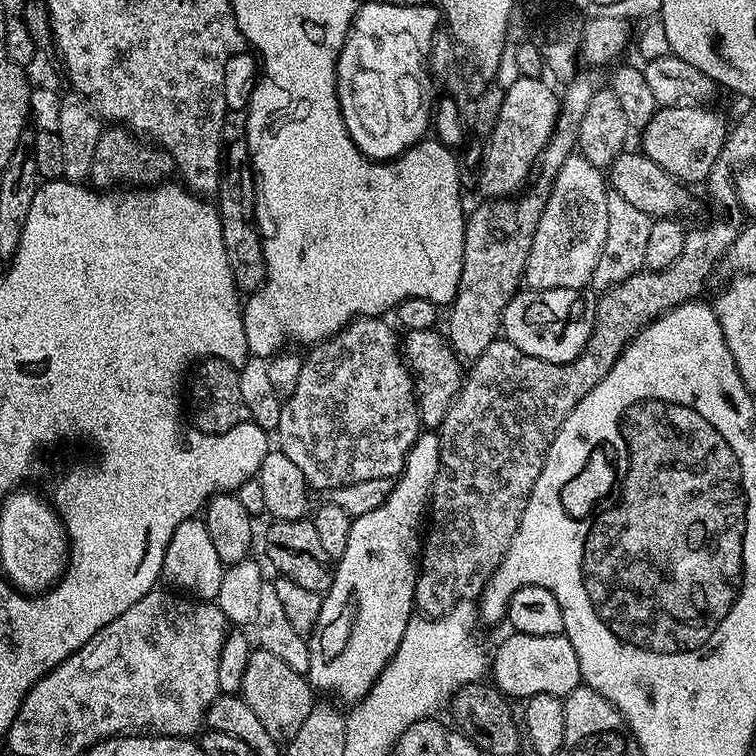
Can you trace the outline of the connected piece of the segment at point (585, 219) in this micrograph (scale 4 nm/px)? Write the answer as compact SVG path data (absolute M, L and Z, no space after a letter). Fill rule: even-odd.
M573 154L562 162L556 179L552 181L552 193L542 210L534 242L530 246L530 258L523 278L528 288L584 288L591 281L602 242L606 242L606 198L609 191L605 173L590 166L584 156Z

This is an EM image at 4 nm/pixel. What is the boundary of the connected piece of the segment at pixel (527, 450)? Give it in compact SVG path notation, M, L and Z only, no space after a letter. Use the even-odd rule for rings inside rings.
M716 220L713 224L708 224L705 228L687 229L688 237L686 238L686 246L682 246L682 254L670 266L666 266L657 272L645 270L634 274L630 278L626 278L626 282L618 282L618 286L613 288L605 288L599 293L598 299L595 301L596 317L594 318L594 330L590 336L590 342L586 344L582 350L582 354L578 358L574 358L565 364L555 364L554 362L546 362L542 358L534 358L530 354L522 354L522 350L518 350L518 346L514 346L509 340L498 338L490 346L486 346L486 350L482 350L482 354L477 360L471 361L469 370L463 377L460 390L456 397L452 400L452 405L448 407L448 411L444 413L444 420L440 423L438 435L440 438L440 465L438 466L438 474L434 478L434 486L432 487L432 499L430 501L430 519L426 524L426 535L422 540L422 555L418 561L418 575L416 578L416 603L415 607L420 608L425 617L435 618L444 616L454 606L465 602L472 602L479 597L480 593L488 585L488 579L498 571L500 564L504 560L504 555L510 550L510 542L514 542L514 534L518 534L518 526L522 514L526 510L526 502L530 498L530 494L534 490L534 482L538 482L538 478L542 474L542 466L548 457L550 446L554 442L554 438L558 434L558 430L566 422L566 418L574 410L574 406L578 406L578 402L582 402L582 398L586 398L586 394L590 390L594 390L594 386L598 386L598 382L602 382L602 378L606 378L606 374L610 374L610 370L614 366L614 362L618 362L618 358L624 352L624 347L642 331L647 324L653 324L656 319L662 314L666 314L670 309L676 308L680 304L687 304L695 301L696 296L704 288L704 283L712 276L712 271L716 268L716 263L719 265L723 261L728 248L736 241L738 224L732 220Z

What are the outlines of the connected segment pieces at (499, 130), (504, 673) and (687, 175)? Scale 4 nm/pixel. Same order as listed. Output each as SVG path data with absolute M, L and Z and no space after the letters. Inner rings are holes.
M517 75L515 79L512 85L504 88L502 108L498 110L492 133L483 141L484 157L480 163L478 188L488 198L508 198L519 193L533 175L540 155L556 131L556 119L560 113L557 93L552 93L543 79L535 80L522 75Z
M512 632L500 644L496 656L490 660L490 676L495 687L509 698L527 698L538 694L569 696L575 688L581 687L578 654L570 646L567 636L539 636Z
M674 106L673 108L657 107L650 122L639 133L639 147L645 156L649 156L662 170L675 176L681 182L688 180L707 181L712 172L714 162L722 150L724 140L730 131L729 125L724 125L724 120L716 112L711 112L711 107Z

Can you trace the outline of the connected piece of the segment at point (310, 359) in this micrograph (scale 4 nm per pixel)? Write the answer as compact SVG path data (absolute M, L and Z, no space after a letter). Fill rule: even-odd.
M362 316L354 319L341 332L334 333L330 339L322 340L319 344L309 347L307 349L308 356L306 352L303 357L304 365L302 366L302 374L298 374L298 386L294 386L292 395L282 403L282 414L275 435L280 436L279 451L284 452L286 458L290 458L290 462L294 462L294 466L298 466L298 470L302 470L309 489L316 491L317 488L318 491L328 494L331 493L333 488L350 486L354 482L366 482L370 478L399 477L404 470L408 451L412 449L414 442L420 437L422 425L418 414L418 406L416 405L414 377L402 355L402 348L398 343L397 329L395 327L392 329L386 321L387 319L375 316Z

